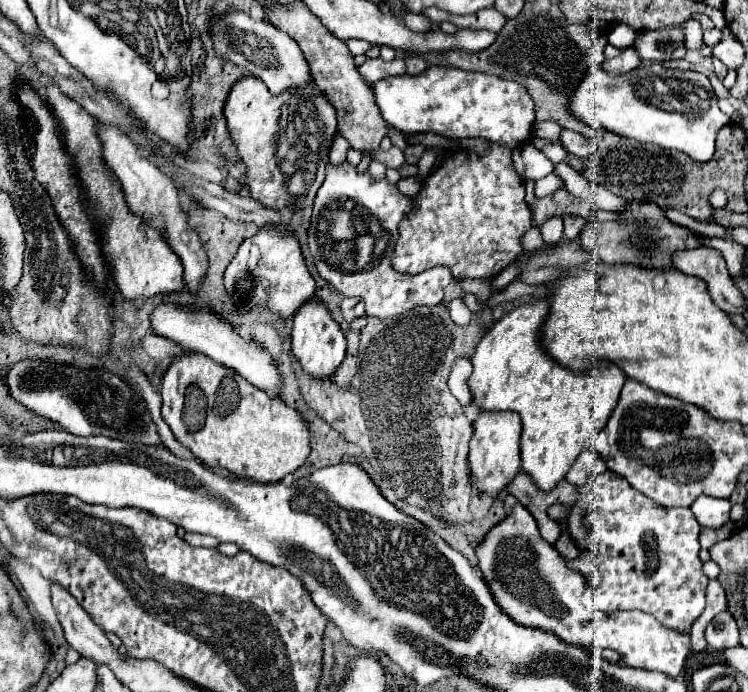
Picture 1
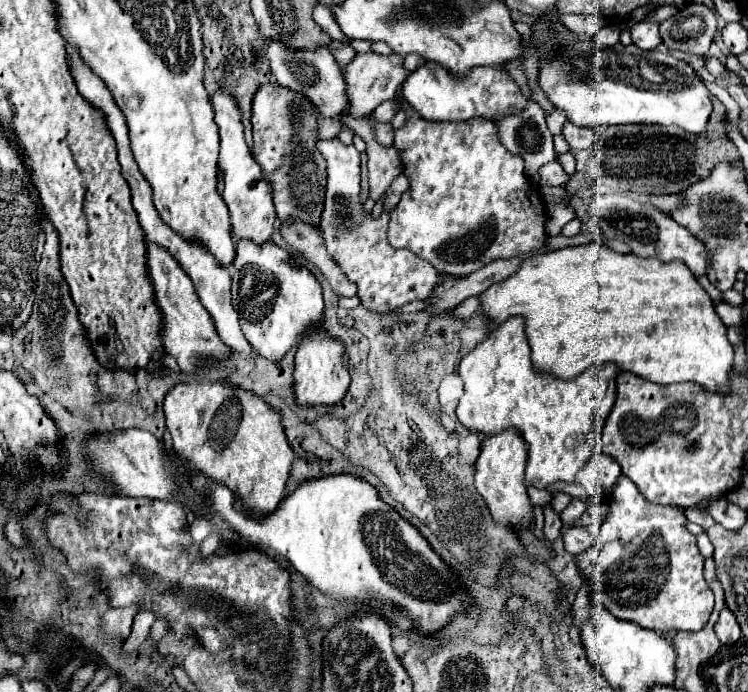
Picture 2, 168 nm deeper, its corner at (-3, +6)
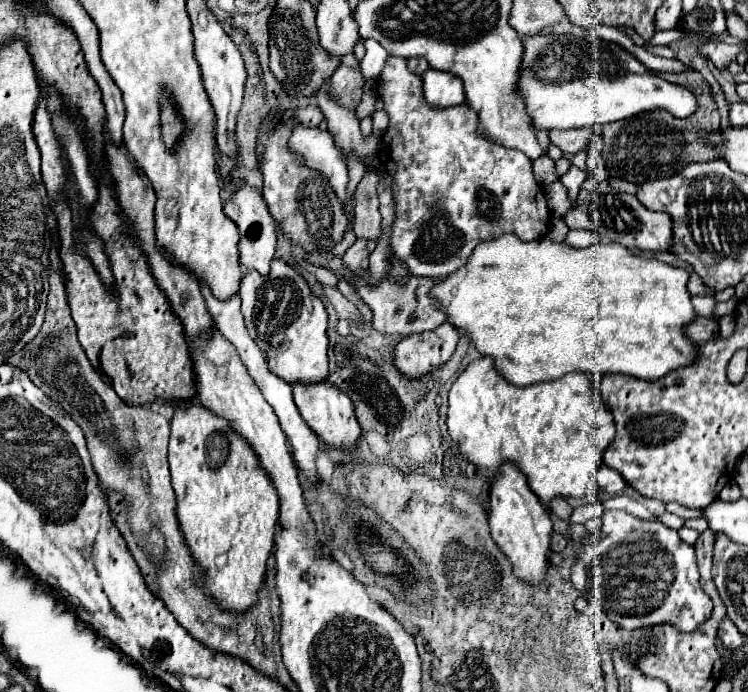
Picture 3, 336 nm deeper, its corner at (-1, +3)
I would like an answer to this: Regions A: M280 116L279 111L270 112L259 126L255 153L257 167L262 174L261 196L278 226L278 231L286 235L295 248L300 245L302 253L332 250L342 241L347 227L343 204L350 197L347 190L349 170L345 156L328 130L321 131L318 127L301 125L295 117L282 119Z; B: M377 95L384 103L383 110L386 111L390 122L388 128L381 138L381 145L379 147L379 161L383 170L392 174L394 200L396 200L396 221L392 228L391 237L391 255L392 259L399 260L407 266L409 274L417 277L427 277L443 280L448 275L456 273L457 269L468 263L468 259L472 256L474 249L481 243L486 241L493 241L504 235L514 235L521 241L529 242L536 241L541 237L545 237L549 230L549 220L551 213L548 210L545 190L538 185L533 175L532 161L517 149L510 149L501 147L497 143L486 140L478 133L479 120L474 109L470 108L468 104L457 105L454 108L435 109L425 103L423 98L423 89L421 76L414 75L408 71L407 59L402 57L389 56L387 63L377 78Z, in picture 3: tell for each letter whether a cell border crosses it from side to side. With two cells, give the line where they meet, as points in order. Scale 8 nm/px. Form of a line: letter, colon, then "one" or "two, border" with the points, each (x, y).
A: two, border (297, 122), (292, 128), (287, 146), (298, 153), (309, 167), (327, 179), (342, 204)
B: one

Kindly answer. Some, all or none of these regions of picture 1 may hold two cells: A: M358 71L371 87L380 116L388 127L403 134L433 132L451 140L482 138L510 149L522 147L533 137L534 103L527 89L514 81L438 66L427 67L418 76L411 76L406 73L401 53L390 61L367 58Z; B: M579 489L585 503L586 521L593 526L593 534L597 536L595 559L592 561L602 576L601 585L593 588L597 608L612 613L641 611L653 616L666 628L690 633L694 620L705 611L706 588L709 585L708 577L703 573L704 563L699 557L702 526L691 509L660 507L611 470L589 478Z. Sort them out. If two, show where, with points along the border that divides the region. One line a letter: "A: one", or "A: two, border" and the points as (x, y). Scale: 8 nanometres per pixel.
A: two, border (405, 73), (378, 79), (370, 85)
B: one

